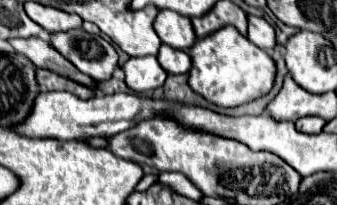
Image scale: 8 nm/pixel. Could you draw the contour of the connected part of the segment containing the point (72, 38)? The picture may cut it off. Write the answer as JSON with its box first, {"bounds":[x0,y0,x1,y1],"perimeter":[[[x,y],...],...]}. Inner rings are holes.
{"bounds":[50,30,118,80],"perimeter":[[[80,30],[52,34],[50,44],[66,56],[80,72],[94,80],[110,80],[118,68],[118,52],[102,36]]]}

